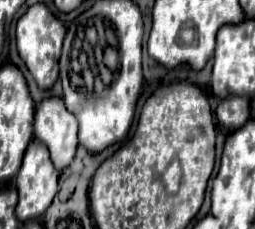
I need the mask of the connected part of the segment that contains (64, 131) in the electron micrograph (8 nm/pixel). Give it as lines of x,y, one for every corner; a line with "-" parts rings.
58,97
44,99
36,107
34,139
48,147
50,159
58,171
64,171
78,147
78,121

